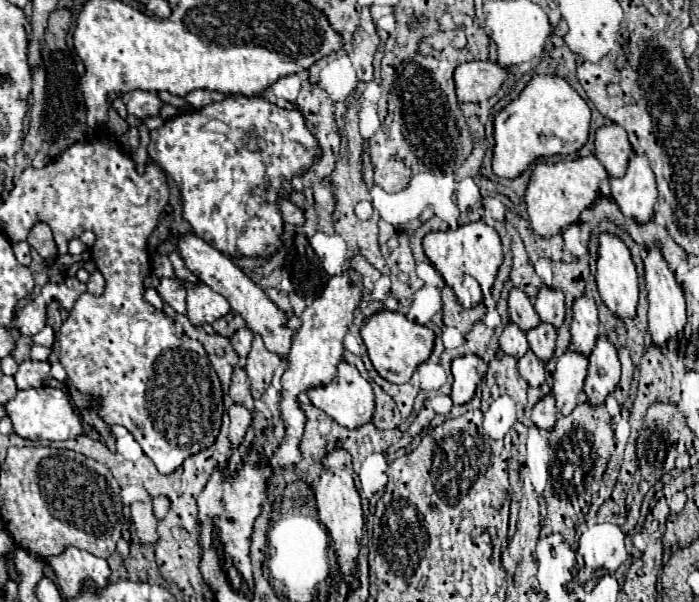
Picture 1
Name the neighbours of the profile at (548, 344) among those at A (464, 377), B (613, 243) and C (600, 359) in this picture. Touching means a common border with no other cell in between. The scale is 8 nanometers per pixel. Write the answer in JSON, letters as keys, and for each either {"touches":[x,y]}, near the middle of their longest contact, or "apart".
{"A":"apart","B":"apart","C":"apart"}

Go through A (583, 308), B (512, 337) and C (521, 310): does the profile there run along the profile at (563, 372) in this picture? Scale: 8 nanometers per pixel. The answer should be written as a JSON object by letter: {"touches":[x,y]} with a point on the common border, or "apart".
{"A":{"touches":[578,352]},"B":"apart","C":"apart"}

